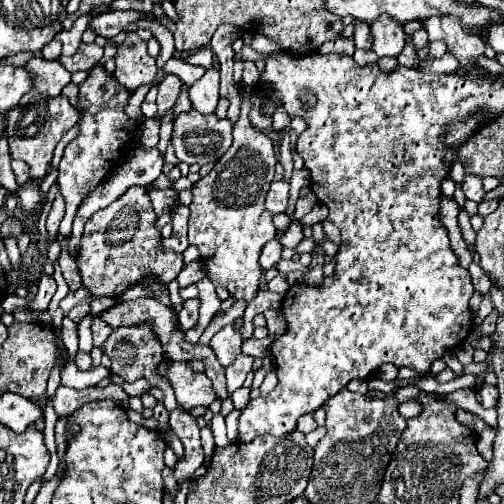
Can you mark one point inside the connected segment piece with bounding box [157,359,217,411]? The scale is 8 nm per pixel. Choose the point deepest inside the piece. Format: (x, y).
(191, 388)

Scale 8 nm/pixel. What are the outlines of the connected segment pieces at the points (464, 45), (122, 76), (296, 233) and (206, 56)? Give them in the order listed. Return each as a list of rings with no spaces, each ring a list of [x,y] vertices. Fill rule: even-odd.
[[[445,15],[445,17],[433,17],[423,21],[425,31],[429,33],[429,41],[445,41],[447,51],[453,53],[459,59],[459,65],[463,71],[469,71],[469,75],[479,75],[481,69],[473,67],[473,55],[483,53],[485,43],[479,35],[473,35],[465,31],[457,17]]]
[[[127,33],[125,41],[117,49],[115,63],[117,67],[113,77],[129,91],[147,85],[157,77],[155,59],[147,53],[147,43],[137,33]]]
[[[293,221],[293,223],[289,225],[289,229],[285,231],[285,235],[281,237],[281,245],[293,249],[293,247],[297,247],[297,243],[299,243],[301,239],[303,239],[303,227],[299,225],[299,221]]]
[[[203,48],[198,50],[196,53],[184,57],[182,53],[179,53],[177,50],[174,51],[173,57],[177,59],[181,59],[187,63],[190,63],[195,66],[202,66],[206,70],[211,69],[213,67],[213,58],[214,54],[210,48]]]

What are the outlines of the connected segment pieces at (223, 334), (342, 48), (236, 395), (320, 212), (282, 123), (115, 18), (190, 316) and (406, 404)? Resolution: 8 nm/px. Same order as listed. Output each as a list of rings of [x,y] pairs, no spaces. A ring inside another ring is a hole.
[[[227,325],[227,327],[223,327],[219,333],[213,335],[213,339],[211,339],[209,345],[211,345],[211,349],[215,351],[219,363],[221,363],[223,367],[227,367],[227,365],[231,365],[231,363],[235,361],[235,357],[241,353],[241,343],[243,343],[241,333],[239,333],[233,325]]]
[[[337,39],[335,41],[326,42],[321,49],[319,49],[319,53],[321,55],[325,55],[325,53],[345,53],[345,55],[353,55],[353,51],[355,51],[355,45],[353,45],[353,39]]]
[[[239,387],[237,391],[231,393],[231,399],[233,399],[233,405],[237,411],[241,411],[247,403],[249,403],[249,389],[247,387]]]
[[[317,203],[310,213],[300,219],[300,222],[303,226],[314,225],[325,220],[328,214],[329,210],[327,207],[321,203]]]
[[[279,107],[272,116],[272,129],[274,131],[280,131],[285,127],[288,127],[291,122],[291,117],[286,113],[283,107]]]
[[[109,11],[109,13],[103,13],[95,19],[91,19],[89,27],[95,31],[95,35],[113,39],[115,35],[121,33],[121,29],[125,29],[129,23],[135,23],[139,19],[143,19],[143,17],[137,11]]]
[[[187,299],[183,303],[183,309],[179,313],[179,323],[183,331],[189,331],[197,325],[199,321],[199,299]]]
[[[403,401],[403,403],[399,403],[399,415],[403,417],[403,419],[411,419],[411,417],[417,417],[421,413],[421,405],[417,403],[417,401]]]

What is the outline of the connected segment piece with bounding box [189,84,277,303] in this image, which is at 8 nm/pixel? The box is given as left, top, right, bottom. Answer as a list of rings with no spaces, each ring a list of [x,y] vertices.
[[[244,86],[238,87],[241,97],[241,109],[239,121],[233,127],[233,145],[231,149],[217,161],[213,171],[205,175],[201,181],[193,185],[193,203],[189,205],[191,217],[189,217],[189,243],[195,245],[201,253],[201,259],[207,269],[207,277],[215,287],[225,287],[235,299],[243,299],[245,303],[251,303],[259,289],[261,279],[261,267],[259,267],[259,253],[261,247],[275,237],[275,227],[271,223],[271,213],[265,211],[265,195],[269,191],[269,185],[275,175],[275,163],[277,153],[273,141],[265,133],[257,133],[249,123],[249,103],[243,93]]]

